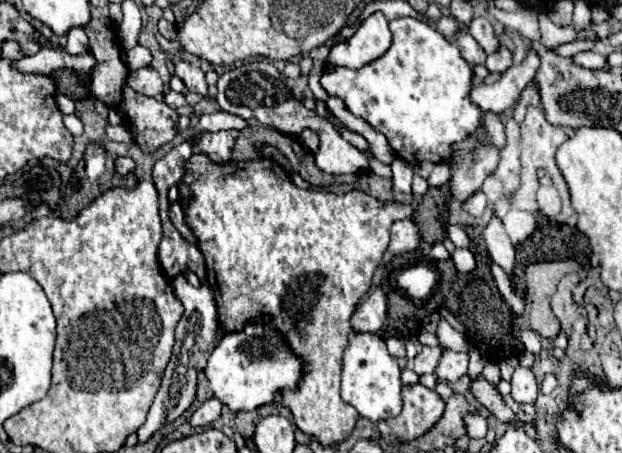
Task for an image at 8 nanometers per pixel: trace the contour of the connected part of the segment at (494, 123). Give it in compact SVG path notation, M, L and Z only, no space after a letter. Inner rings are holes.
M486 113L484 115L484 133L488 137L488 141L496 147L502 147L506 143L506 135L504 135L504 123L502 123L502 115L496 113Z

